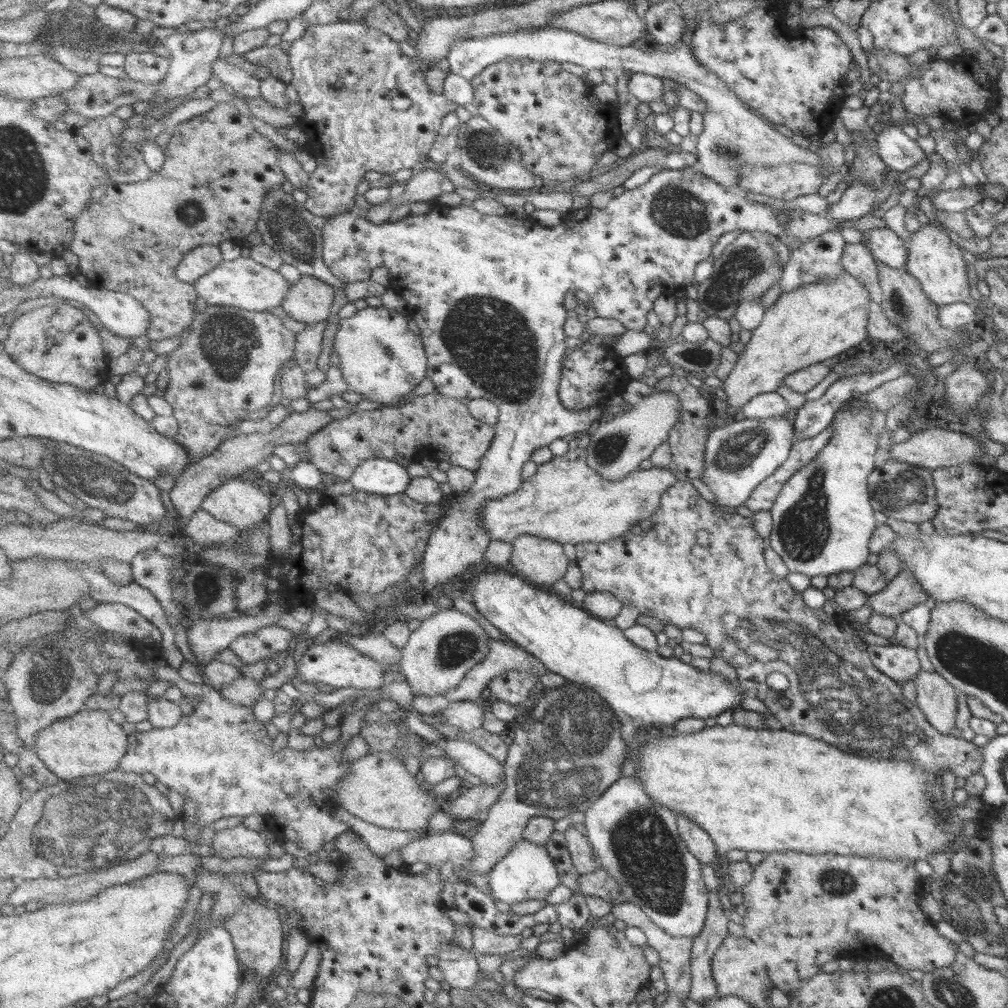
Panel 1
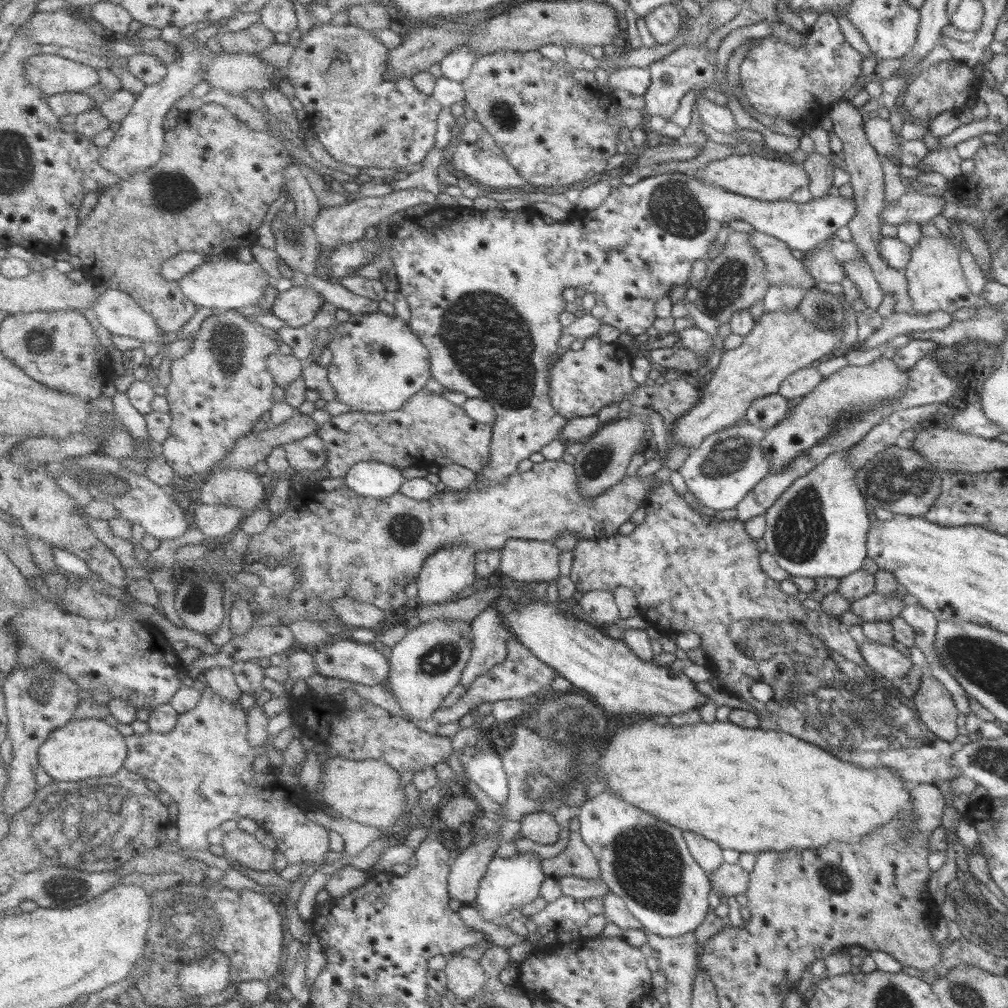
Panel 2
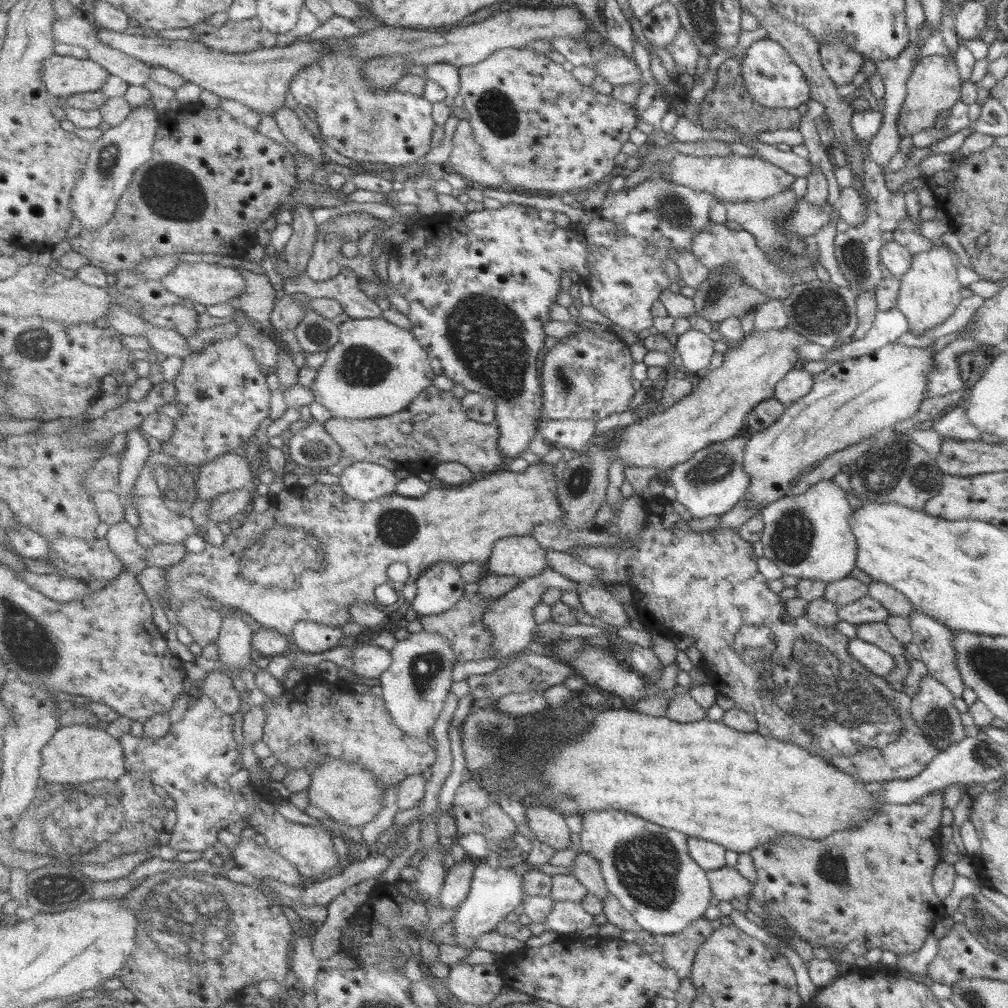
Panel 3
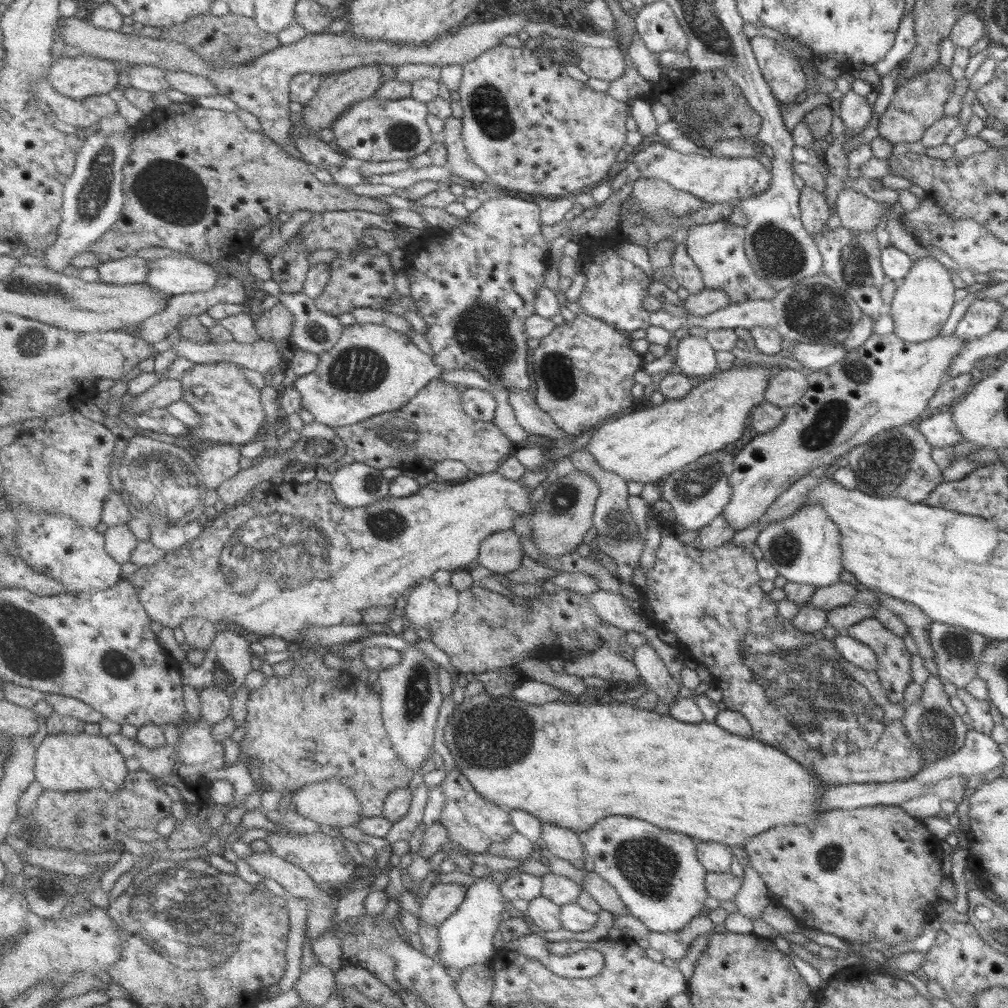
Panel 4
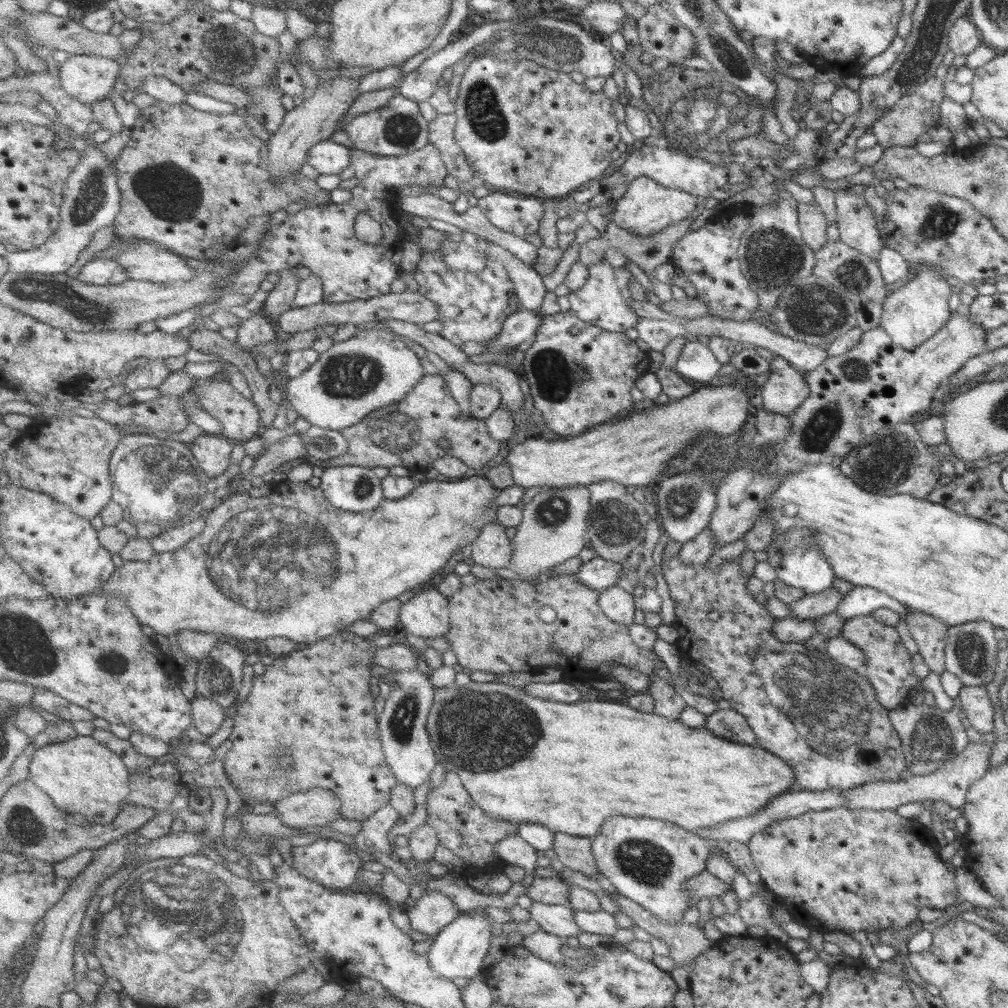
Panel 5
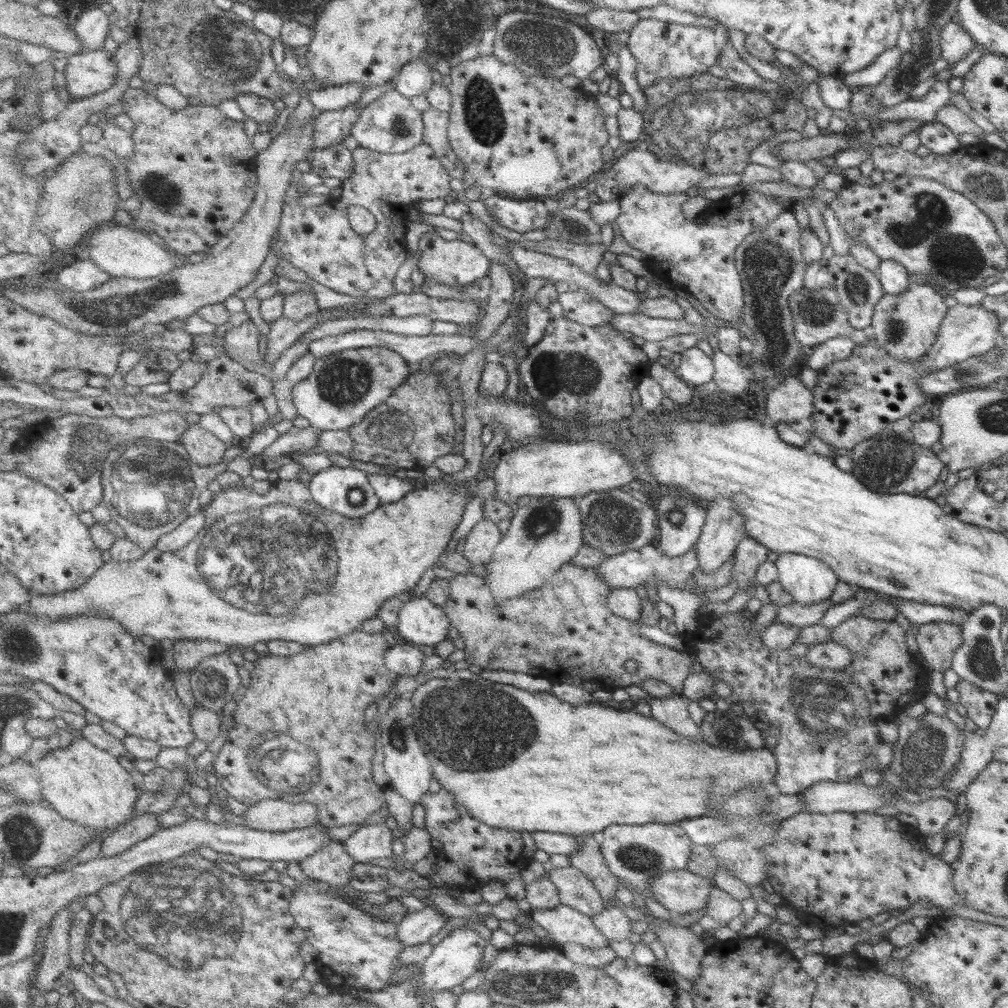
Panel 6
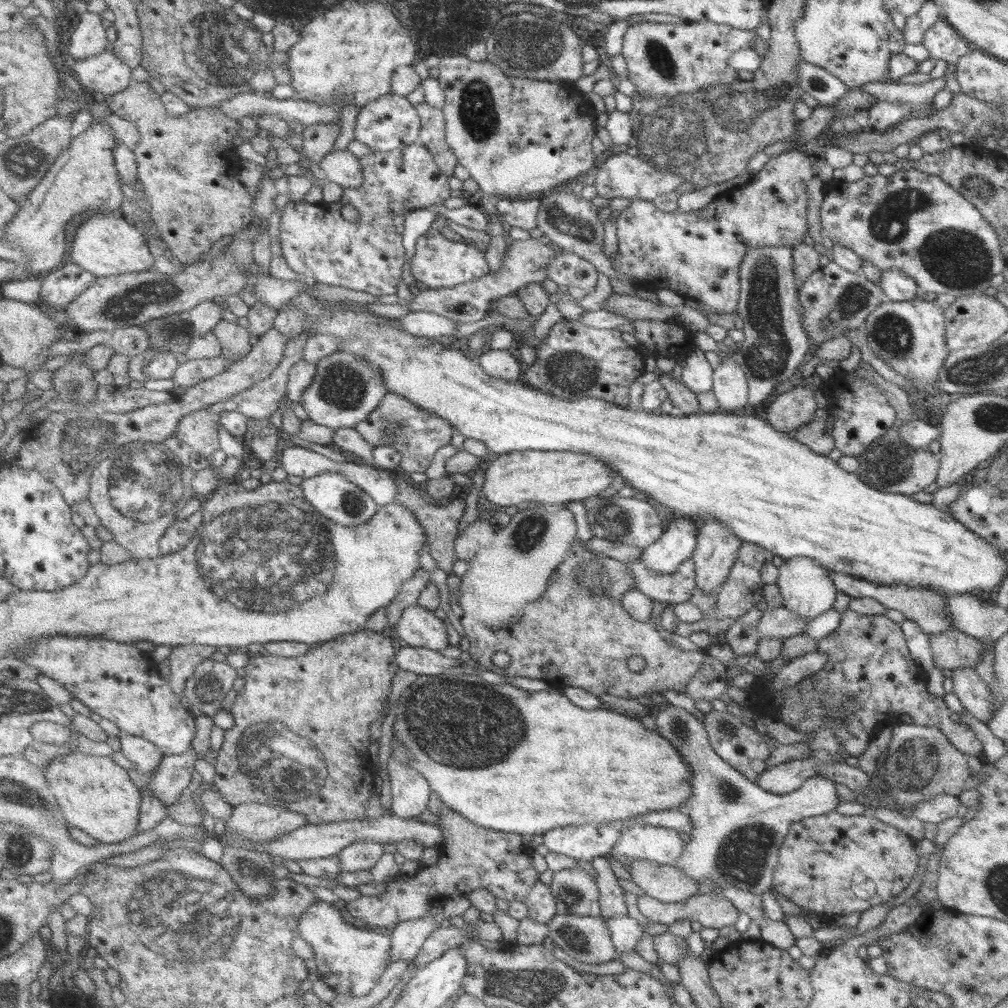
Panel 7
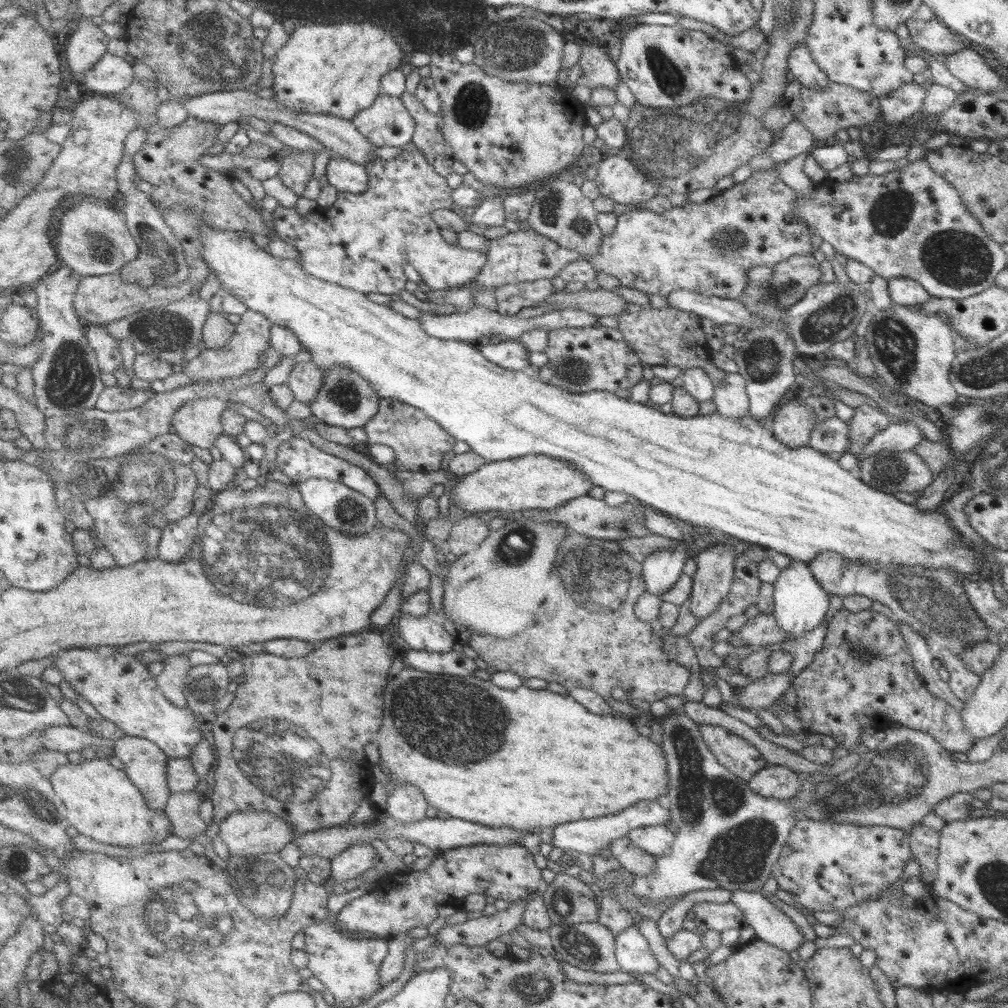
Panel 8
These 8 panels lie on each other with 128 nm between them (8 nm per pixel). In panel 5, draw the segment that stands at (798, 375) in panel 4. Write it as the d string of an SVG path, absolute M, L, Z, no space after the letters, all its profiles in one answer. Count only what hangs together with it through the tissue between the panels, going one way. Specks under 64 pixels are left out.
M791 366L780 370L771 370L762 378L763 404L767 410L789 417L799 404L810 396L809 384L803 372Z

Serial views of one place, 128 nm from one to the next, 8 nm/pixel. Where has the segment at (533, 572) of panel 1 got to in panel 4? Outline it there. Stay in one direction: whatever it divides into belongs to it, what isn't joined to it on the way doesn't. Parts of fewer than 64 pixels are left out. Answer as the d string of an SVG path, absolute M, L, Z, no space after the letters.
M502 530L482 543L479 562L490 571L508 574L524 566L526 552L514 530Z

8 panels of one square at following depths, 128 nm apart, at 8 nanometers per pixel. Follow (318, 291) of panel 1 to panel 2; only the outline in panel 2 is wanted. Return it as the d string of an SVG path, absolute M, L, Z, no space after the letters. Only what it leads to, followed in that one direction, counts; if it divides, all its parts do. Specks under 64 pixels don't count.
M292 287L287 291L282 291L273 311L282 320L288 322L290 328L296 330L308 328L319 315L326 300L312 287Z

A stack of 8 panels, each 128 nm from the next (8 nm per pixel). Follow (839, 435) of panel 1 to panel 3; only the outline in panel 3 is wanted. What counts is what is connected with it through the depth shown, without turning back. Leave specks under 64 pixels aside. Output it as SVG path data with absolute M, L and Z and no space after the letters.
M822 479L797 495L783 495L760 510L763 516L763 555L783 574L796 576L800 580L818 580L826 584L843 580L857 567L857 540L849 521L854 511L846 499L846 491L834 479Z

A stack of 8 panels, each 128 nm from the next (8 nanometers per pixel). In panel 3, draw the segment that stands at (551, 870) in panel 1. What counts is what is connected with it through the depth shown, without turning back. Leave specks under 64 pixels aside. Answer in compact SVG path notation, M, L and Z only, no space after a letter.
M481 861L476 868L470 898L461 906L453 919L457 928L457 944L467 949L478 948L479 938L494 932L518 906L525 904L525 881L514 868L492 868Z

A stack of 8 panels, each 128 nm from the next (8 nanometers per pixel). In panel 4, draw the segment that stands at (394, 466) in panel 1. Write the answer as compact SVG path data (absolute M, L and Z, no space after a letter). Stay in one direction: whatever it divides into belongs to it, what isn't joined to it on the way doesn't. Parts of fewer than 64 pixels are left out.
M371 463L341 464L331 482L337 495L352 508L367 507L391 495L393 481Z

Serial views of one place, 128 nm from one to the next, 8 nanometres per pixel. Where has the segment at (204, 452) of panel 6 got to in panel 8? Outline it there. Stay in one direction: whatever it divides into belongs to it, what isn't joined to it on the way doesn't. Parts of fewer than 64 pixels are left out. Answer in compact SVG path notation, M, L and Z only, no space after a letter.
M216 396L191 400L175 414L174 431L188 444L210 450L210 448L217 446L218 438L225 433L223 416L231 404L230 399Z

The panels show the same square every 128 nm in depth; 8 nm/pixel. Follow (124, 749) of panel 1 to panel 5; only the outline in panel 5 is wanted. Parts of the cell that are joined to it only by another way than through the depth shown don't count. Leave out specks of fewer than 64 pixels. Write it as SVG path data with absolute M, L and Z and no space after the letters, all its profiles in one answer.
M78 736L37 750L31 762L30 778L55 800L60 809L68 814L86 815L97 824L111 825L132 794L131 774L125 760L93 736Z

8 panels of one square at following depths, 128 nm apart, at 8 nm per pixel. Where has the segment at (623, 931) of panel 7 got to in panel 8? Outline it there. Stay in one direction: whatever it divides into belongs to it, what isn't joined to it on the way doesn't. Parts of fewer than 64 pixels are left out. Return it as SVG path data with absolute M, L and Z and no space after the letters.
M636 925L617 936L617 957L626 972L655 974L660 968L648 938Z

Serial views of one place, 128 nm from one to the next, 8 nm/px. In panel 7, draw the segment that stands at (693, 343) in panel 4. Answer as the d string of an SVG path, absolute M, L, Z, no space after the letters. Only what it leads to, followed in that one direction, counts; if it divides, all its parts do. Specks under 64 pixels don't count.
M700 349L689 352L684 359L681 376L684 384L698 394L708 393L713 388L713 370Z

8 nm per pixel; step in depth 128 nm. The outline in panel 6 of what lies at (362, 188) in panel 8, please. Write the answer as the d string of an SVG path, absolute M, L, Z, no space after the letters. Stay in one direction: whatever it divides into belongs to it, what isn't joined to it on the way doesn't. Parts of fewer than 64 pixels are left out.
M344 144L314 151L312 170L318 175L346 180L356 174L354 152Z

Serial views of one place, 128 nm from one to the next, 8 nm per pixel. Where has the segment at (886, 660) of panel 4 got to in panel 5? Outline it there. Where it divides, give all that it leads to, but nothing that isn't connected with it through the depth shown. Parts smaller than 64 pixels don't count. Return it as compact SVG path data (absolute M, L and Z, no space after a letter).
M869 615L856 616L845 620L840 632L844 640L862 650L866 665L862 674L872 683L878 702L889 711L902 705L914 685L918 683L918 675L913 669L911 655L905 648L895 627L877 622Z

